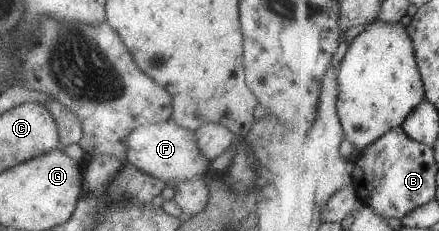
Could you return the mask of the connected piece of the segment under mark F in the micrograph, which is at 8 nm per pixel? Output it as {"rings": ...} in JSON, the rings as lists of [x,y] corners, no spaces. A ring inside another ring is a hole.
{"rings":[[[171,119],[136,126],[136,129],[124,138],[124,146],[126,146],[126,154],[124,154],[126,163],[164,183],[202,178],[210,172],[209,161],[204,156],[200,156],[200,150],[196,146],[194,131],[177,126]]]}

